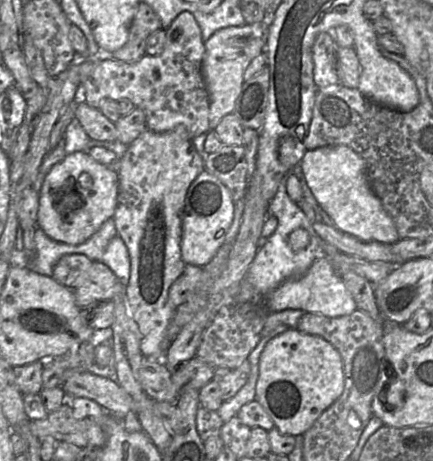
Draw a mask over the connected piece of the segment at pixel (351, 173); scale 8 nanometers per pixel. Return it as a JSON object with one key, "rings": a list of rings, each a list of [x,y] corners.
{"rings":[[[334,145],[307,150],[300,166],[316,201],[340,229],[363,241],[392,244],[400,239],[392,217],[370,186],[365,160],[353,149]]]}

